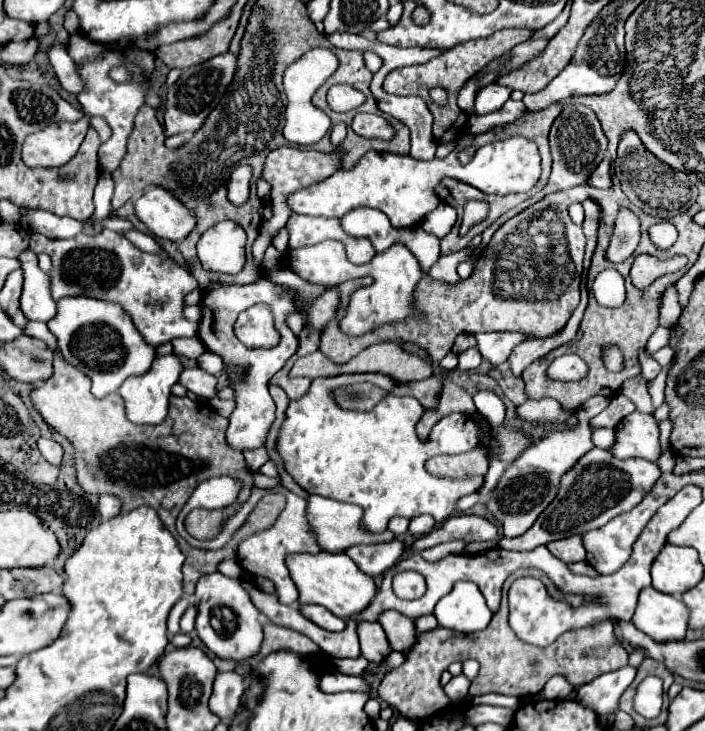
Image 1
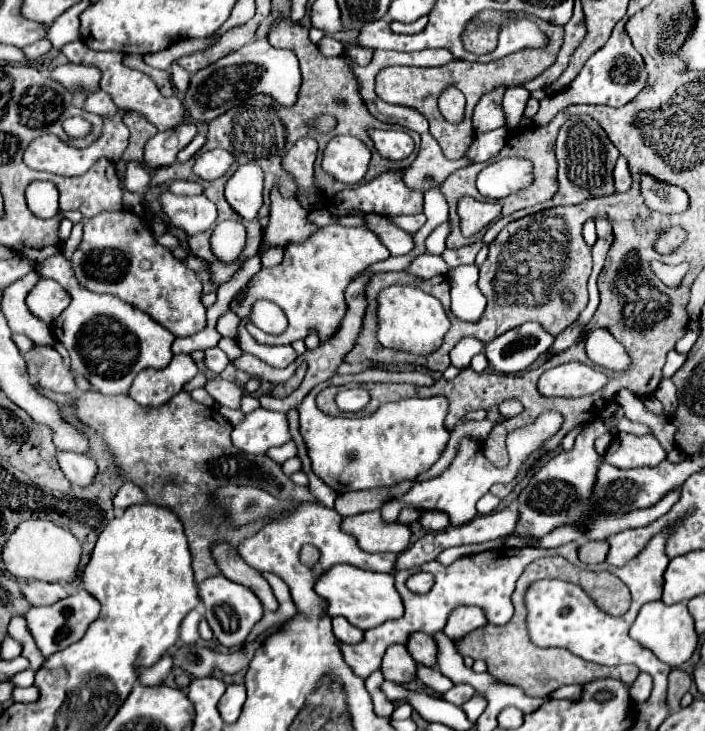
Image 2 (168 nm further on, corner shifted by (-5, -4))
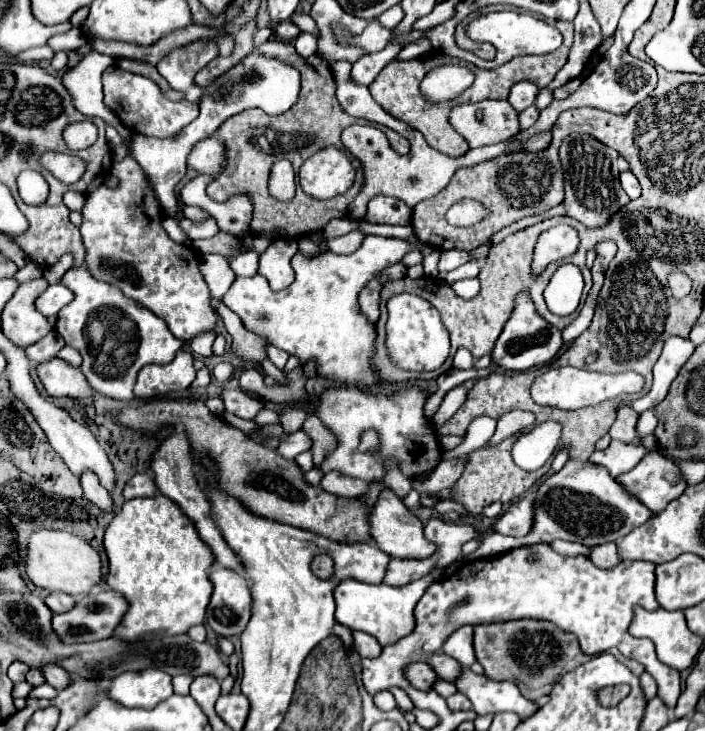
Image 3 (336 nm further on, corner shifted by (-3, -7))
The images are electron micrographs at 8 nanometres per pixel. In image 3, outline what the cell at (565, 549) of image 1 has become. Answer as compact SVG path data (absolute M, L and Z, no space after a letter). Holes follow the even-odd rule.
M607 542L607 544L591 548L589 558L599 568L613 568L613 566L617 566L621 562L621 558L617 554L617 544L613 544L613 542Z

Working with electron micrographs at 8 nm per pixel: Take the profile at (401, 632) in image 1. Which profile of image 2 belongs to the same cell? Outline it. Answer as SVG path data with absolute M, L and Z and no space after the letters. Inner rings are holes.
M427 633L411 635L411 639L407 639L407 651L421 665L427 665L427 667L437 665L437 645L435 645L435 639Z

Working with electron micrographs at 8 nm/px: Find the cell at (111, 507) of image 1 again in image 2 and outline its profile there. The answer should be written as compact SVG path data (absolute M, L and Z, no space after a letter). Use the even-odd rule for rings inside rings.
M123 483L123 487L117 491L117 495L113 497L113 505L115 505L115 511L121 513L125 511L127 507L131 505L139 505L139 503L145 503L145 495L143 491L133 485L133 483Z

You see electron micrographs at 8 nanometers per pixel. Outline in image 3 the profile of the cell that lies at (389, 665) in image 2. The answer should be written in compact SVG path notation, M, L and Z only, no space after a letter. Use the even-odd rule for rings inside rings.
M415 662L415 664L407 666L405 676L413 684L413 688L419 688L419 690L431 690L433 682L437 682L437 678L439 678L427 662Z

